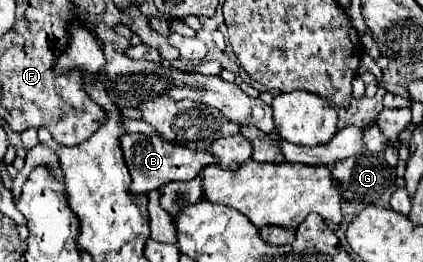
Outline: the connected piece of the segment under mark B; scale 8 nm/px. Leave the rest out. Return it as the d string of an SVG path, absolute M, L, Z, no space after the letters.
M124 134L124 138L120 138L120 148L124 152L124 160L126 160L126 166L132 176L132 184L130 184L132 194L148 194L150 190L156 190L156 188L164 186L166 182L174 182L174 180L192 180L194 176L200 174L200 170L204 170L204 166L208 166L212 162L210 152L188 150L188 148L168 142L156 134L152 134L152 136Z

